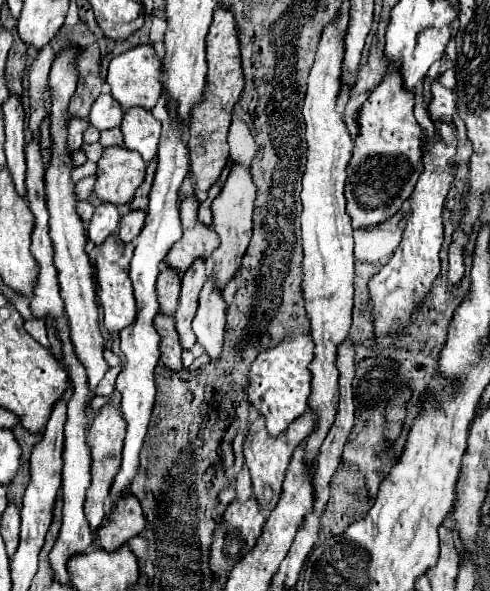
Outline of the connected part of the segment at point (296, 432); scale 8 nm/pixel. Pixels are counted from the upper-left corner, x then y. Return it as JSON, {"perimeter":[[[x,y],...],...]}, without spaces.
{"perimeter":[[[310,411],[302,413],[302,417],[298,417],[296,421],[292,421],[290,427],[286,429],[286,433],[280,433],[278,437],[270,437],[270,433],[266,433],[266,419],[262,415],[250,425],[248,437],[244,441],[244,457],[246,457],[246,465],[250,469],[250,475],[252,475],[252,485],[254,485],[256,499],[260,503],[260,509],[266,515],[274,509],[274,505],[276,505],[276,501],[280,497],[282,481],[284,481],[286,469],[288,469],[288,463],[292,459],[294,447],[304,437],[310,435],[310,429],[314,429],[314,417],[310,417]]]}

